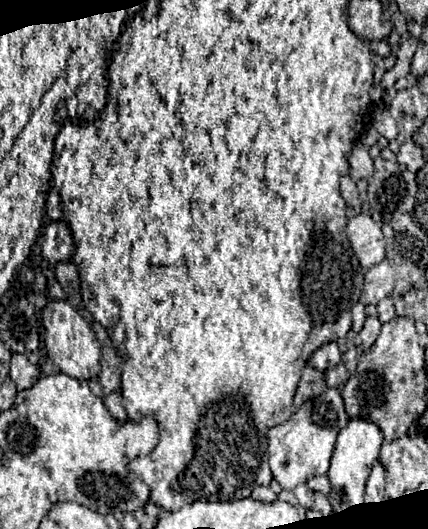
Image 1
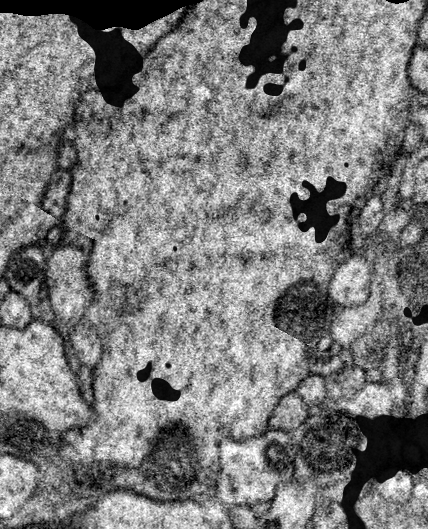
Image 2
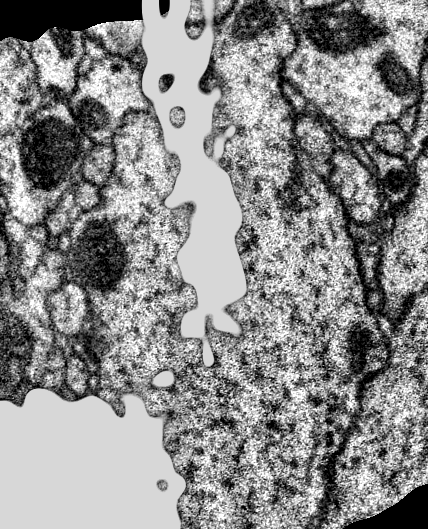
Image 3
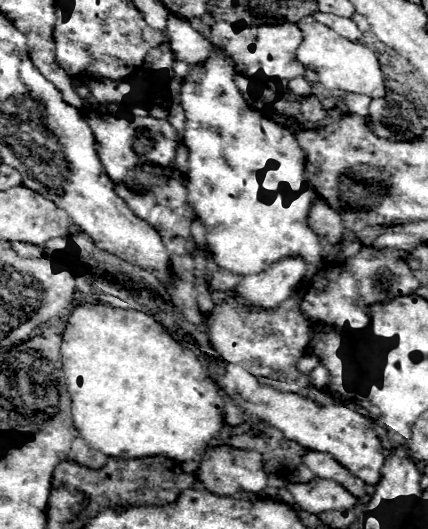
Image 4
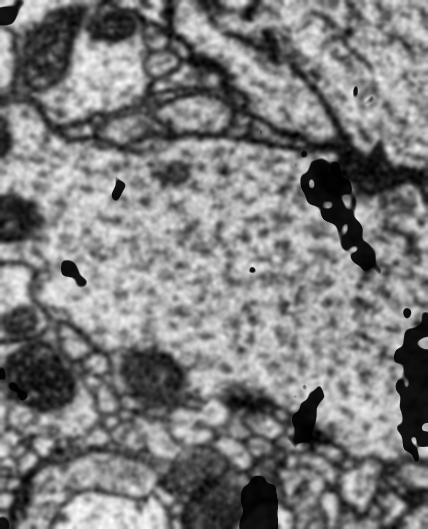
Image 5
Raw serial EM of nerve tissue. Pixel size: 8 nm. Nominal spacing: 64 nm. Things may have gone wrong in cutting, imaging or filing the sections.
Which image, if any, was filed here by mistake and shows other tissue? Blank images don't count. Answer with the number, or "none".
4

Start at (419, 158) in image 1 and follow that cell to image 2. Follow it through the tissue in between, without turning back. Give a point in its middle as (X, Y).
(410, 236)

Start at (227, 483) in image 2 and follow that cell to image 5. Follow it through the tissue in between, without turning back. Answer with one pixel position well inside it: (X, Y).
(4, 297)

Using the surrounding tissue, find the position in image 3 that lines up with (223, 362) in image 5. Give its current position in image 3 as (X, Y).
(138, 314)

